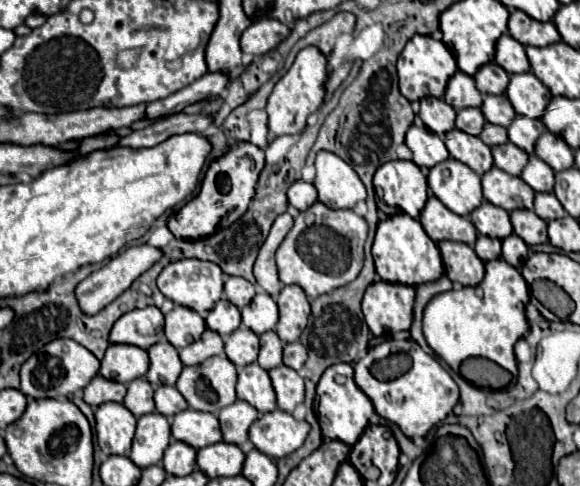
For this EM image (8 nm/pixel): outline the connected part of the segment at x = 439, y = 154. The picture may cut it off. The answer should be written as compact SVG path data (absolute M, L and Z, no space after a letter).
M414 123L408 129L406 145L414 153L412 161L418 167L428 167L430 169L436 163L442 163L442 161L446 161L450 157L444 141L434 131L428 131L428 127L424 127L424 125Z

